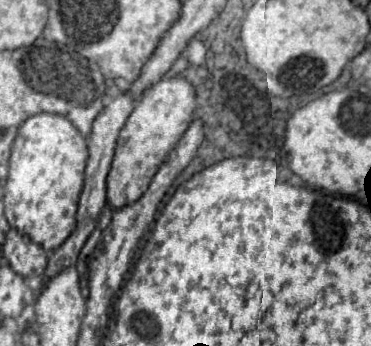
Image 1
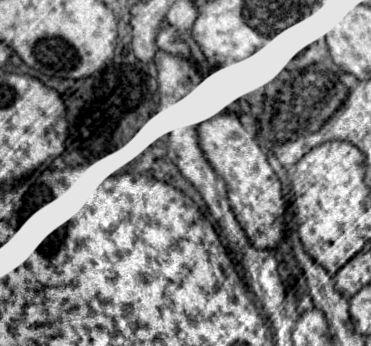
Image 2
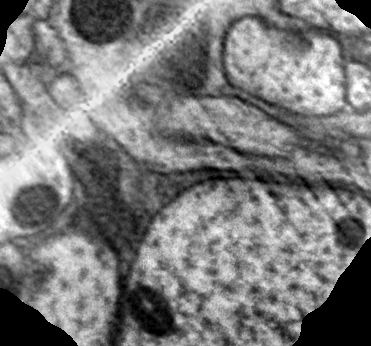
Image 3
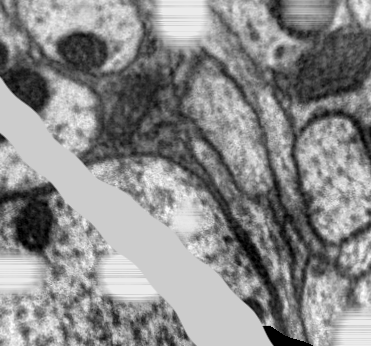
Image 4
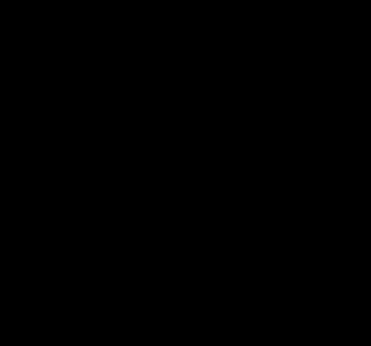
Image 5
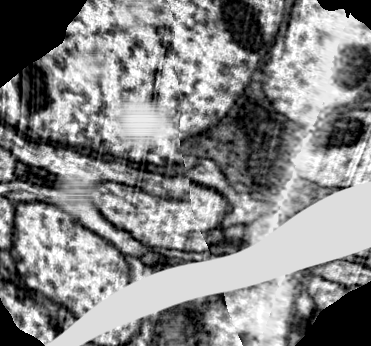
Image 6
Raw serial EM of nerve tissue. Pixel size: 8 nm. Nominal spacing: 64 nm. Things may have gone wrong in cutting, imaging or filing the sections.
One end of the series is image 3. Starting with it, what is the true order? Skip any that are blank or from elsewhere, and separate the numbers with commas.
3, 2, 6, 1, 4

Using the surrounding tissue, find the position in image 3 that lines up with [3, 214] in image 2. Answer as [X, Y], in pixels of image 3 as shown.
[134, 339]

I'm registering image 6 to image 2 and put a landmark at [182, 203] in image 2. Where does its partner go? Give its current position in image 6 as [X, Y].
[169, 155]

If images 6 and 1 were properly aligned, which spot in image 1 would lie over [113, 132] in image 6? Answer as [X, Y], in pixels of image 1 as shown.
[172, 245]

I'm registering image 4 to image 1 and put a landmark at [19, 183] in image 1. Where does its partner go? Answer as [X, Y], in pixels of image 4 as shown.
[363, 182]

